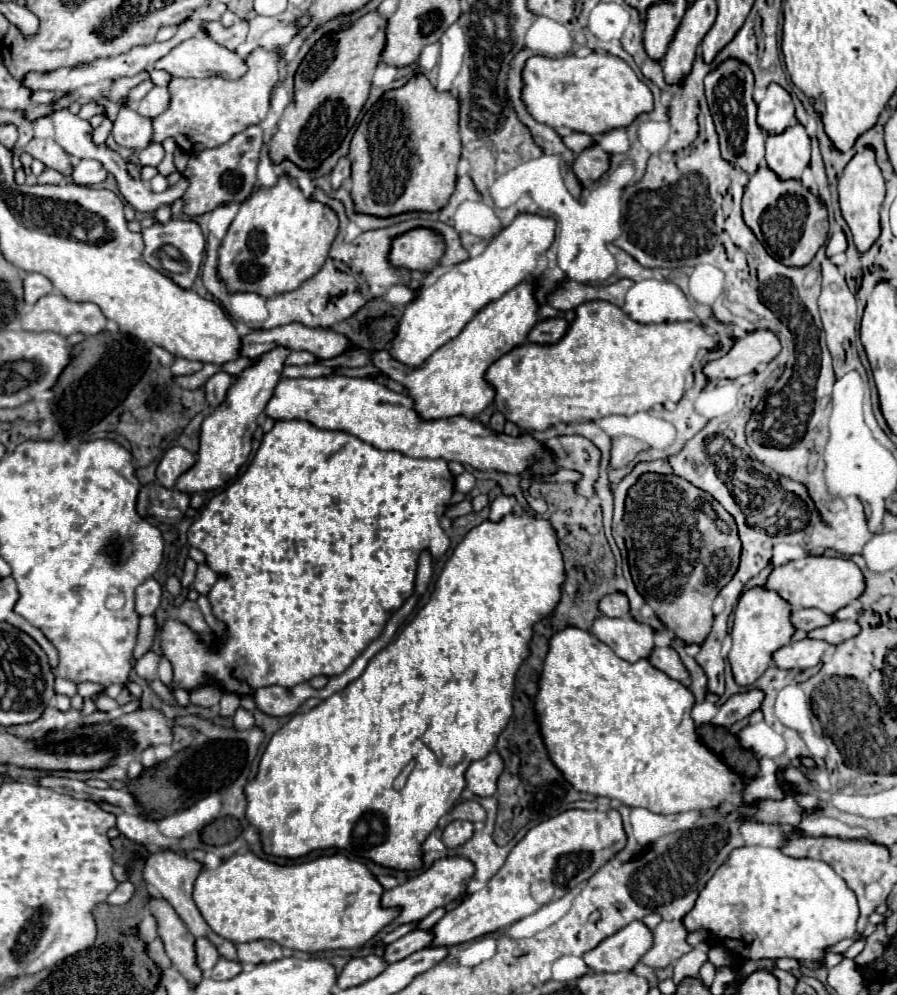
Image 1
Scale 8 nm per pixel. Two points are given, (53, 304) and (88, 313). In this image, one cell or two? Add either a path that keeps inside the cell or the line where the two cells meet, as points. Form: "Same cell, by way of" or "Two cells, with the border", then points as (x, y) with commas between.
Same cell, by way of (70, 305)

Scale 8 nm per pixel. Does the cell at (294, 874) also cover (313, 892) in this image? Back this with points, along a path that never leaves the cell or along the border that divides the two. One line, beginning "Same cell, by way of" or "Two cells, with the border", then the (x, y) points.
Same cell, by way of (308, 895)

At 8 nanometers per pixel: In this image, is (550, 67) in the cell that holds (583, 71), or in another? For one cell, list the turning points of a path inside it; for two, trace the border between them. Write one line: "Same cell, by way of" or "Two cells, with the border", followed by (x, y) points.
Same cell, by way of (569, 72), (549, 72)

